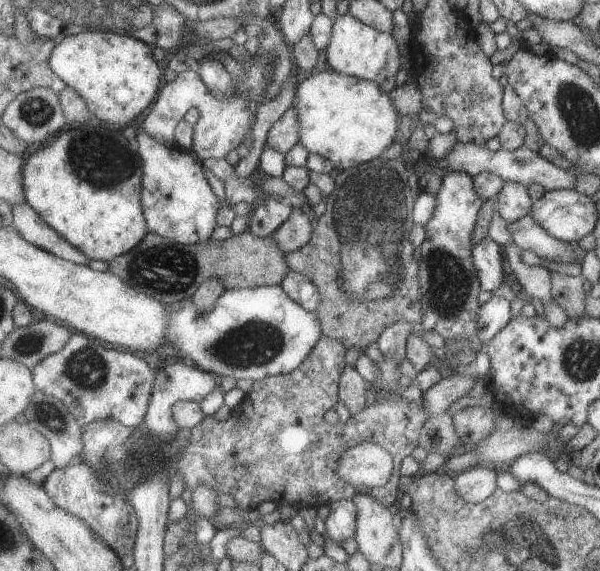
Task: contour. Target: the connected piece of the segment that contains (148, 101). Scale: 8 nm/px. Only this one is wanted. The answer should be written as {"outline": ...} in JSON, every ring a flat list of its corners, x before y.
{"outline":[[82,32,66,36,58,41,51,55,54,71,71,88,76,89,87,101,92,115,110,125,134,126,141,121,154,102,157,101,164,85,163,67,154,57,153,46,145,41,114,32]]}

